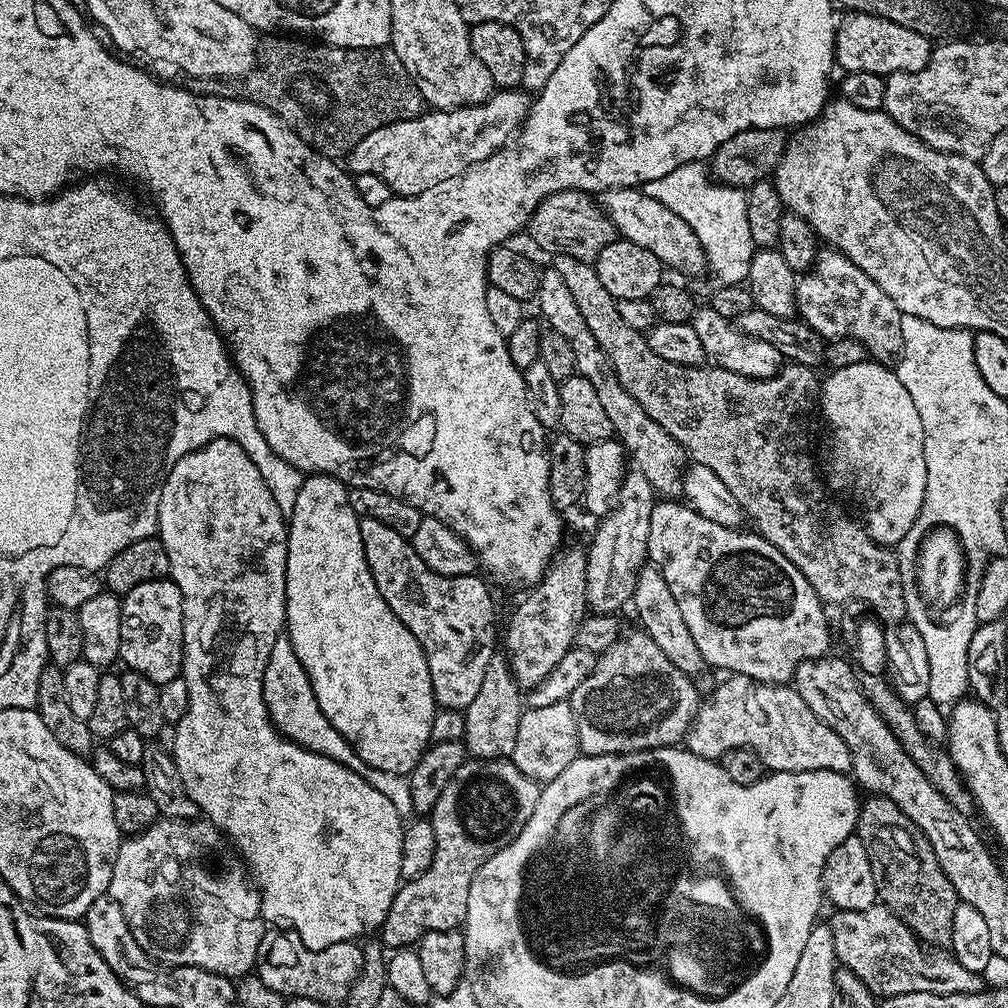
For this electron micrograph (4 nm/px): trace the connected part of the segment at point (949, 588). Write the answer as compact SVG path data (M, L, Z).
M936 521L920 533L912 560L913 587L916 588L917 600L924 607L924 614L938 614L942 626L946 626L948 602L960 588L960 580L970 582L972 576L971 549L968 548L967 540L964 540L963 533L955 525L947 525L947 521Z

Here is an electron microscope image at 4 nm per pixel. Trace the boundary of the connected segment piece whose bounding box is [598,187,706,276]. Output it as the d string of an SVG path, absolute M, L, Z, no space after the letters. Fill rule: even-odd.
M639 187L608 188L599 193L598 203L623 239L650 250L650 254L654 254L661 265L668 267L669 264L688 276L696 276L700 271L705 271L704 251L690 226L686 226L686 222L678 218L674 210L666 210L662 202L654 202L654 198L647 196Z

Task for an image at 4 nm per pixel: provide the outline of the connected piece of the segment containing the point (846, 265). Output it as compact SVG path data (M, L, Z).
M834 247L817 251L811 269L797 279L796 310L799 319L825 338L845 336L862 342L869 357L878 364L895 366L902 354L902 314L890 297L850 258Z

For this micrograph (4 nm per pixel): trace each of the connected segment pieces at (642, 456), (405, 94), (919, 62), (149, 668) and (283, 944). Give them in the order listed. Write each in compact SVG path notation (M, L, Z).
M576 340L576 370L588 372L588 381L594 390L600 388L598 399L604 400L603 408L608 408L606 415L612 416L612 431L615 439L624 445L630 453L635 467L652 484L653 493L659 494L664 498L676 498L682 492L682 473L685 471L686 453L684 447L671 436L618 382L618 378L612 369L612 363L606 358L606 354L600 348L597 340Z
M288 38L292 40L268 40L260 48L260 68L256 68L242 82L242 92L252 92L250 100L256 101L257 104L266 106L274 114L278 114L285 122L294 130L294 134L298 134L298 138L302 138L302 142L306 142L315 152L320 152L324 156L338 160L345 157L349 150L366 138L367 134L372 134L374 130L380 129L382 126L393 124L396 121L413 120L415 117L423 115L426 105L418 90L417 84L412 76L402 64L402 60L398 58L398 54L390 46L376 49L367 48L336 48L332 44L323 42L312 42L316 44L307 44L304 38Z
M849 11L839 21L836 30L836 58L834 61L841 73L865 72L891 78L895 72L917 72L930 62L933 41L927 35L900 26L873 13Z
M171 578L142 582L142 586L134 586L120 601L122 606L122 646L120 660L128 663L133 673L145 676L155 684L165 684L177 679L184 667L184 611L182 610L182 594Z
M268 930L258 946L254 972L262 978L262 982L266 982L266 986L270 986L270 990L278 990L278 994L285 998L310 998L336 1006L348 997L349 990L356 985L363 965L364 954L359 943L343 940L334 946L314 950L306 946L296 932Z

